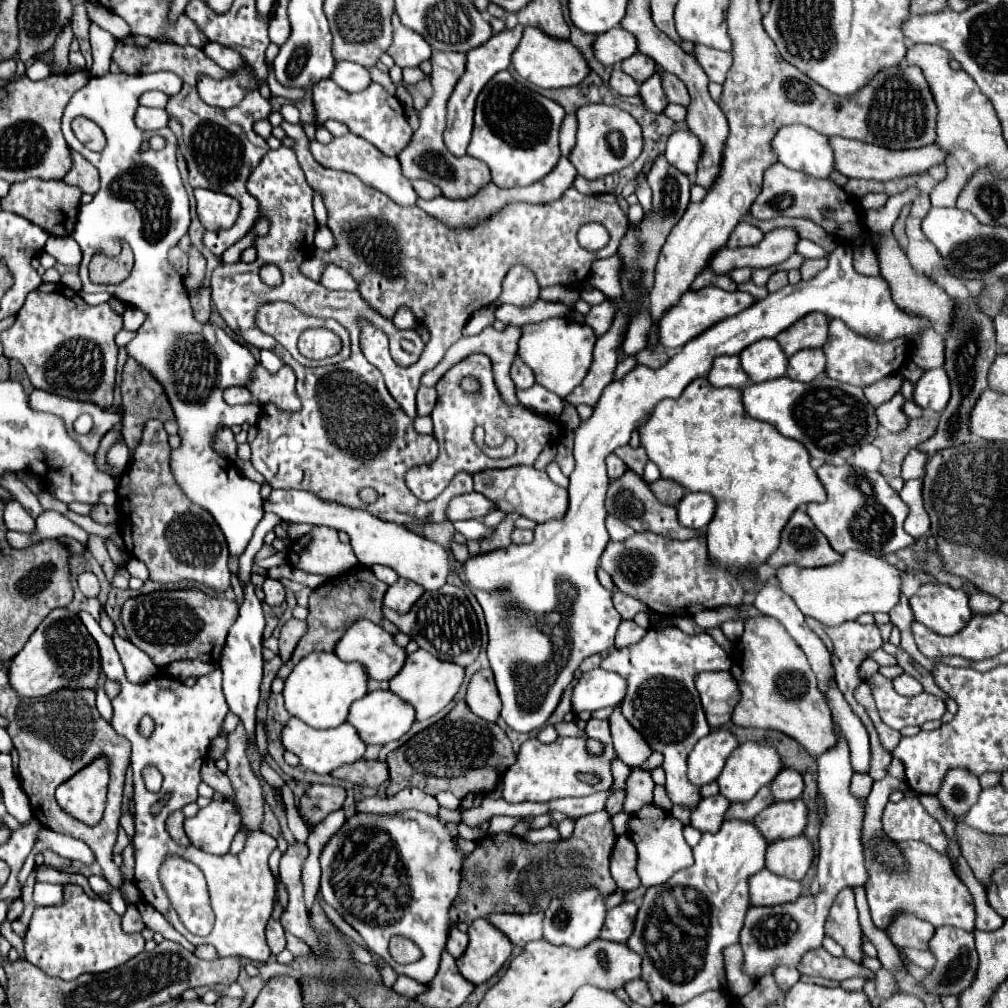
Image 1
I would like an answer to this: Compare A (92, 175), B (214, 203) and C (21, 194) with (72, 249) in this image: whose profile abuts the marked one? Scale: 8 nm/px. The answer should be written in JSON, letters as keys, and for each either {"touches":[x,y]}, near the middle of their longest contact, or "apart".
{"A":"apart","B":"apart","C":{"touches":[60,236]}}

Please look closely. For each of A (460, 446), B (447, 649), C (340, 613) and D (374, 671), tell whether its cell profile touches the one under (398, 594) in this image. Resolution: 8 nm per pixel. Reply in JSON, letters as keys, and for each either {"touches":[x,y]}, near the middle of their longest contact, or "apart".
{"A":"apart","B":{"touches":[403,612]},"C":{"touches":[384,595]},"D":"apart"}

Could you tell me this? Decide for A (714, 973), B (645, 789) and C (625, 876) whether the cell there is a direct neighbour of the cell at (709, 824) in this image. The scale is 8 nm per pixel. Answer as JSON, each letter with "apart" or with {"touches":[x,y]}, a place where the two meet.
{"A":{"touches":[715,831]},"B":"apart","C":"apart"}

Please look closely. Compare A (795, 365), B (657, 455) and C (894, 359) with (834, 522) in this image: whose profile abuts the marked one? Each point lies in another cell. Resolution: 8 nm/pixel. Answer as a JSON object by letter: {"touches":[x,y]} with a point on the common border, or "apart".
{"A":"apart","B":{"touches":[824,489]},"C":"apart"}

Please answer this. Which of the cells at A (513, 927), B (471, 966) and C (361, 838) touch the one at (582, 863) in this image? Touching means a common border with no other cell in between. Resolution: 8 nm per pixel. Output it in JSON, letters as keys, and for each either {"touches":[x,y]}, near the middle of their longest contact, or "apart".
{"A":{"touches":[516,912]},"B":{"touches":[477,919]},"C":{"touches":[458,891]}}

